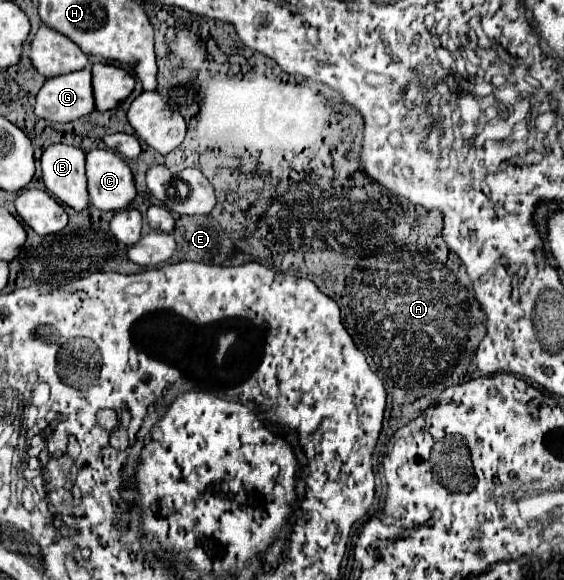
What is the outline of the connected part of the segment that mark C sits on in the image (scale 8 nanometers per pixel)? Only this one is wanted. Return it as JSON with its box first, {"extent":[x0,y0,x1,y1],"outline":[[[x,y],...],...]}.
{"extent":[86,151,136,211],"outline":[[[90,151],[86,155],[86,175],[90,203],[102,211],[126,209],[136,197],[132,171],[114,151]]]}

